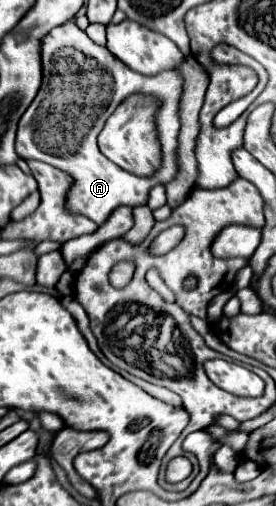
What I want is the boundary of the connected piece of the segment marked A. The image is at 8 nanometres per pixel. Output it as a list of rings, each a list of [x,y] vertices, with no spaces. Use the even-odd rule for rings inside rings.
[[[67,21],[51,29],[41,39],[41,65],[43,83],[19,121],[17,131],[17,153],[21,159],[39,159],[49,163],[73,177],[65,207],[73,213],[85,215],[97,225],[105,223],[113,209],[127,205],[137,207],[147,203],[147,193],[153,185],[169,183],[177,173],[175,149],[179,133],[179,97],[181,97],[181,75],[177,71],[163,71],[159,75],[141,75],[117,61],[113,53],[97,45],[75,21]],[[129,93],[153,93],[161,97],[161,109],[157,109],[157,133],[161,143],[161,167],[151,177],[135,177],[125,173],[119,165],[109,161],[97,145],[97,135],[105,127],[109,113],[121,105]]]

